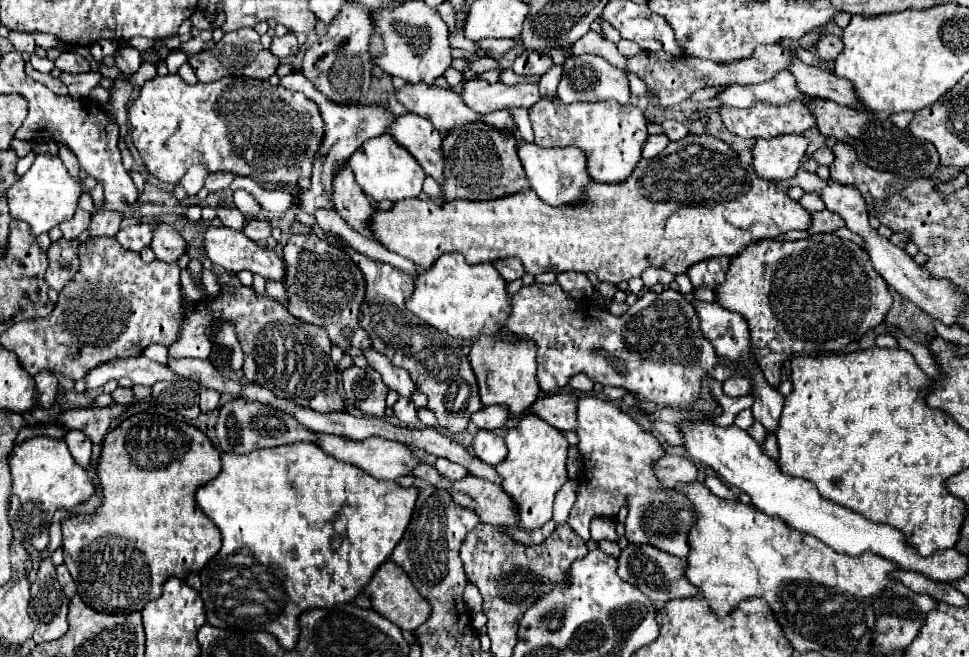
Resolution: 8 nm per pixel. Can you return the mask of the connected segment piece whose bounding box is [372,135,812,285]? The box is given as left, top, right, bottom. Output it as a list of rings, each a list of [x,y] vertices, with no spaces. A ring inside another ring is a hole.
[[[686,135],[680,141],[672,141],[660,155],[640,159],[634,173],[624,183],[590,183],[586,187],[586,201],[576,207],[550,207],[528,189],[524,195],[510,195],[508,199],[494,199],[488,203],[448,201],[438,205],[432,199],[404,199],[398,201],[392,211],[378,211],[372,217],[376,241],[422,269],[430,269],[444,253],[462,251],[470,263],[492,263],[492,259],[516,257],[530,275],[544,271],[588,271],[612,285],[640,277],[648,267],[662,267],[680,275],[698,261],[718,255],[734,257],[756,241],[778,239],[794,229],[806,231],[810,225],[812,217],[798,201],[790,199],[774,181],[760,179],[754,167],[742,163],[730,145],[710,135]]]

